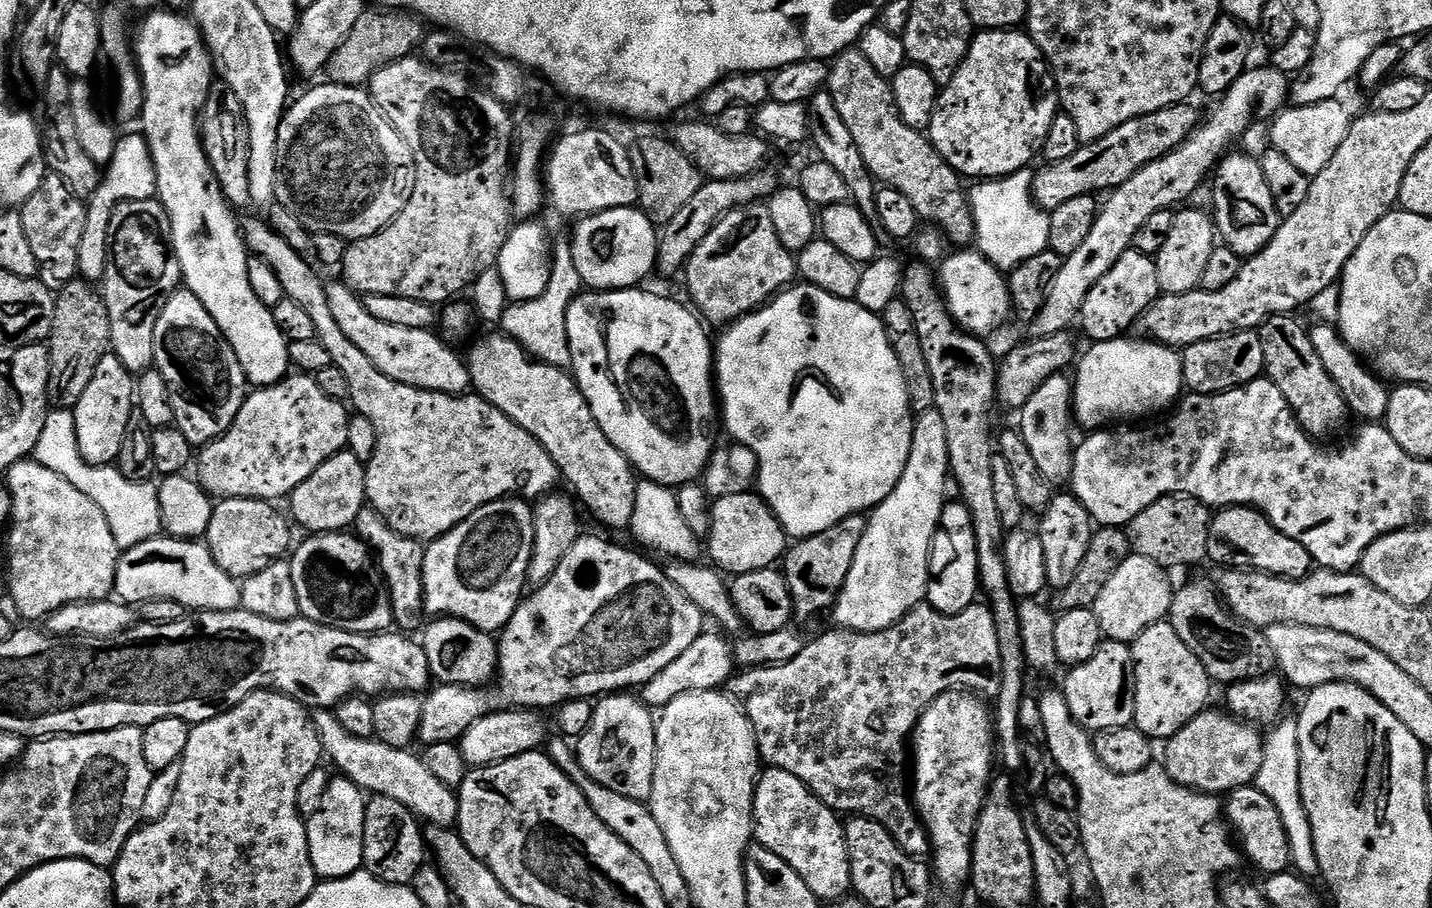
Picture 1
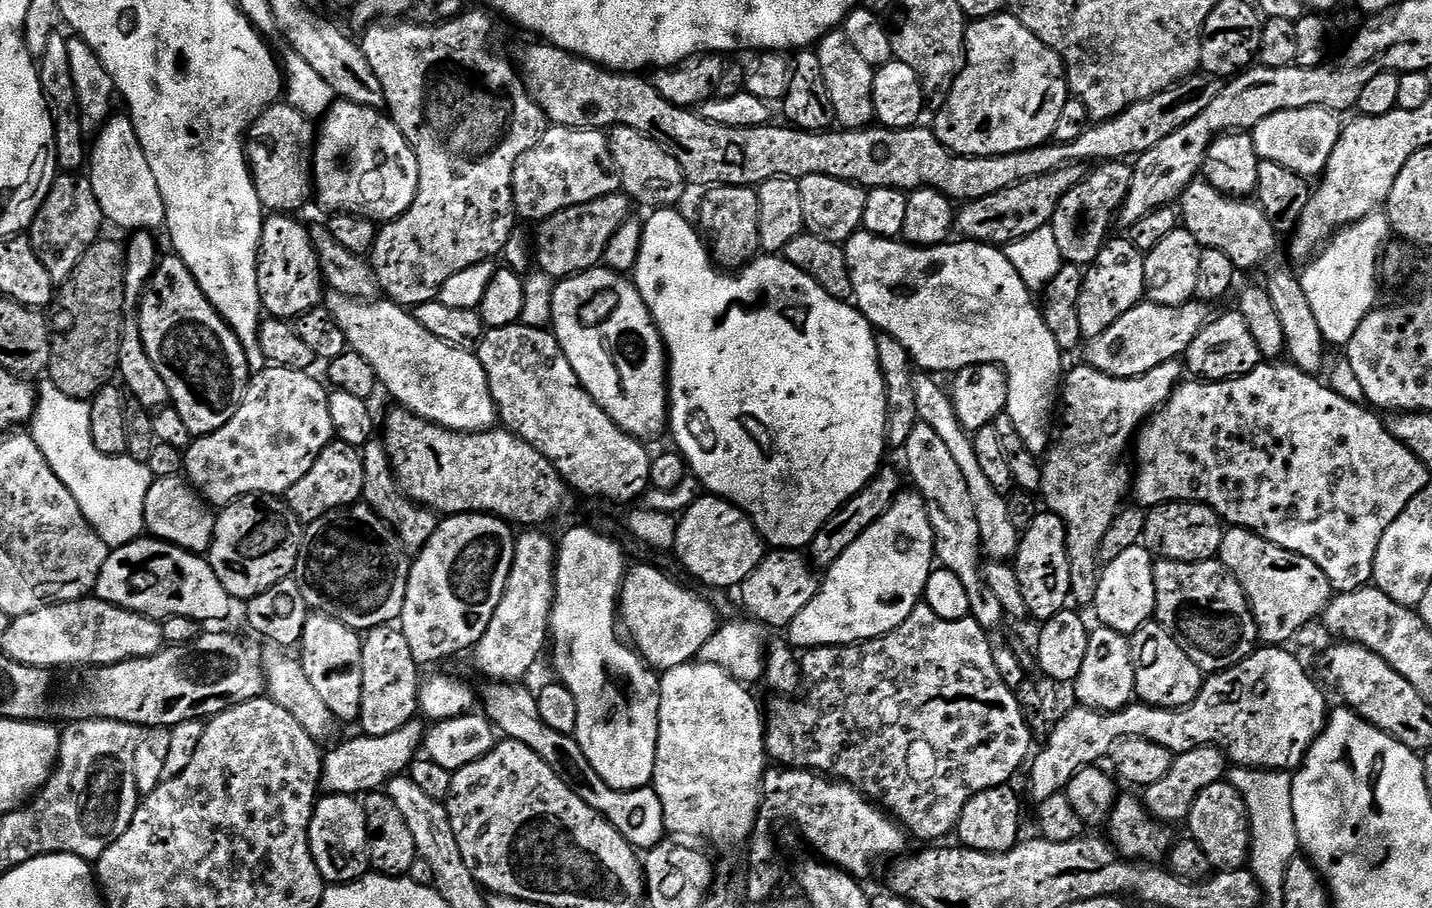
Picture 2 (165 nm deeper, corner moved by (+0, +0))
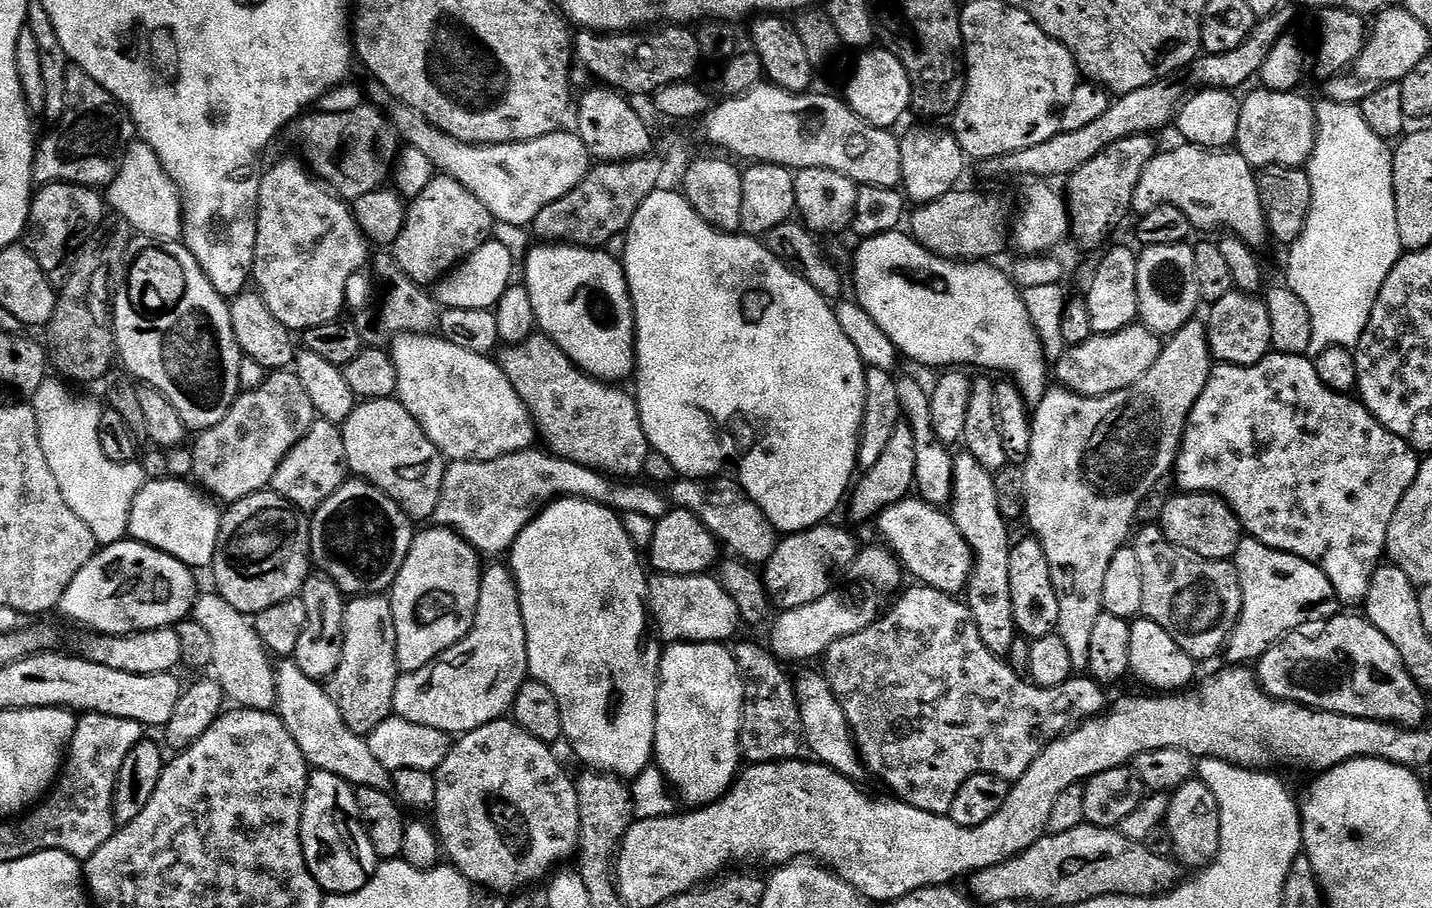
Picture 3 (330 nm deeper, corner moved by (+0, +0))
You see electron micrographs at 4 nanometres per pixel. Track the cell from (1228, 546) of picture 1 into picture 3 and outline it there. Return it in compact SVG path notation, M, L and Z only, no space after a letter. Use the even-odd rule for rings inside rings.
M1241 539L1234 567L1242 590L1242 610L1226 645L1227 663L1232 666L1251 665L1265 656L1272 645L1301 631L1305 627L1303 624L1311 620L1323 621L1329 615L1328 603L1336 600L1330 578L1326 578L1318 566L1294 554L1267 548L1261 540Z

